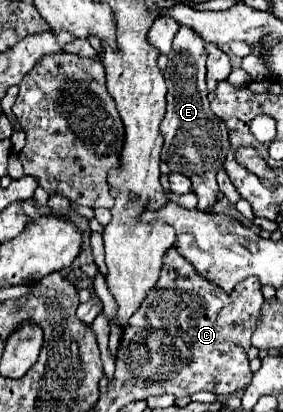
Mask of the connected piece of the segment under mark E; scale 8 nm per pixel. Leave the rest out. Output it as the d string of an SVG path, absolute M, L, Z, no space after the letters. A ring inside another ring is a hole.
M180 28L174 36L164 78L168 84L168 108L160 124L160 132L164 136L162 160L170 170L178 170L184 176L190 174L194 192L198 196L198 208L208 212L218 202L216 174L224 166L226 154L230 150L230 134L226 124L210 110L210 102L206 98L206 50L202 40L198 40L190 28Z

